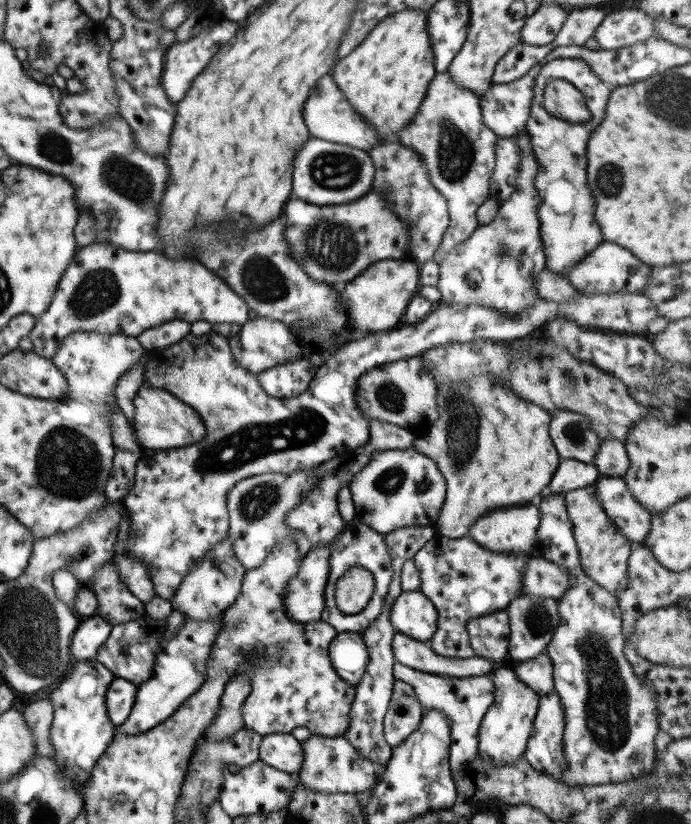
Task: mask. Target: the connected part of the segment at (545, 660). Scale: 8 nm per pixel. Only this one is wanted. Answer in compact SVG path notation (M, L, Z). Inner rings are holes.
M544 652L530 661L515 664L514 673L516 673L516 677L540 696L555 690L552 659L548 653Z

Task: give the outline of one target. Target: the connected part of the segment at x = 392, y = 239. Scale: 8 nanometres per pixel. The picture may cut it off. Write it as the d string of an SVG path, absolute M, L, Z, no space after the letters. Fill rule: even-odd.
M370 192L361 199L348 204L314 206L308 202L294 200L288 206L287 242L290 242L290 253L304 267L304 271L316 281L343 285L362 274L368 266L382 260L398 260L405 258L411 234L408 225L398 218L390 201L382 193Z

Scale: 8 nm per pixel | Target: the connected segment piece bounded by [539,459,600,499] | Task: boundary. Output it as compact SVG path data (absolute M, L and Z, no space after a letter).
M562 459L554 478L552 478L552 482L548 484L546 490L542 490L539 499L544 499L551 495L560 495L568 492L568 490L594 485L599 476L598 470L592 463Z

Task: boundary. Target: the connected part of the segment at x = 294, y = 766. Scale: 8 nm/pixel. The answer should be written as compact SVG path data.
M291 733L266 734L259 746L259 760L282 772L295 774L302 768L302 743Z

